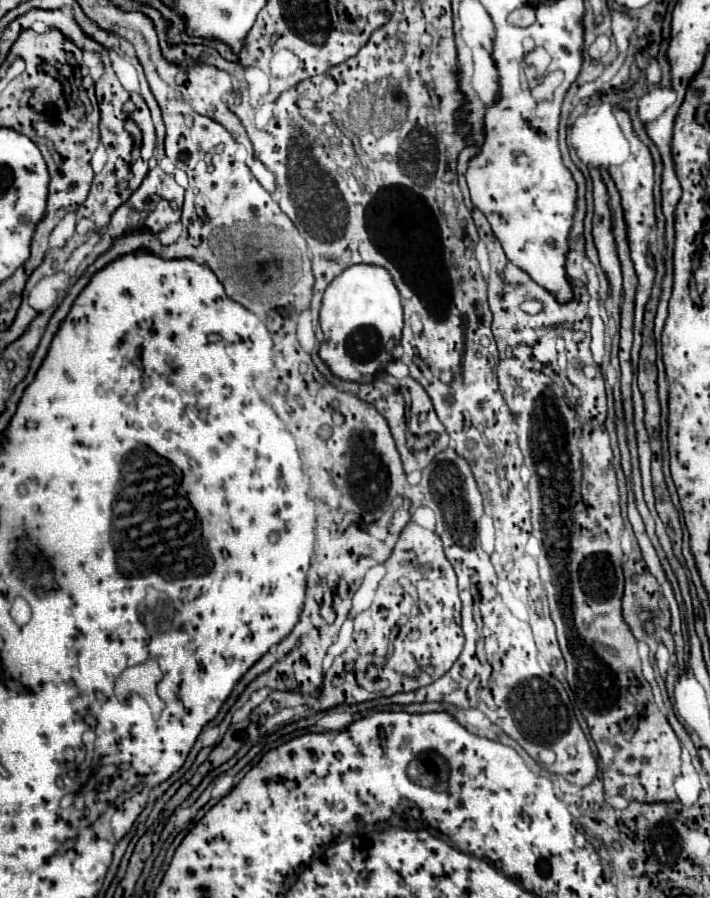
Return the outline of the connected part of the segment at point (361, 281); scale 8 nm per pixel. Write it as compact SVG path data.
M352 265L340 273L326 289L320 309L320 329L324 341L318 357L334 377L344 381L368 383L378 377L392 359L392 349L400 343L402 301L390 273L376 265Z

